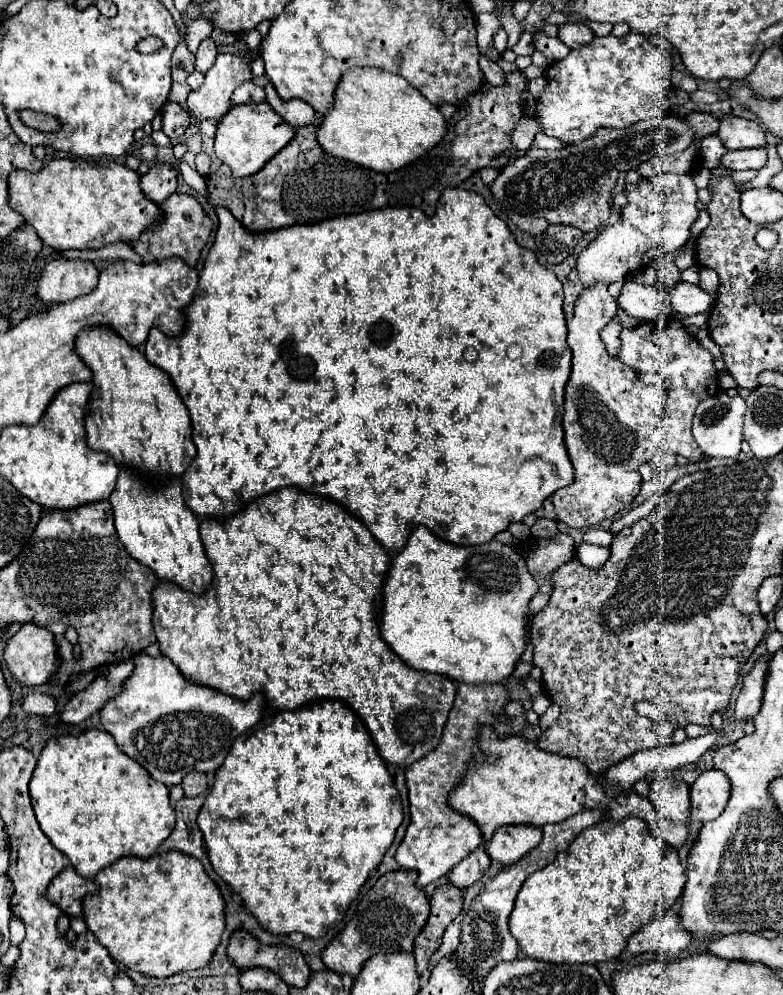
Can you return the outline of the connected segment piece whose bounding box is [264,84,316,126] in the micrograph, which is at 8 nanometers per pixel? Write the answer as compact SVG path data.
M266 84L266 102L290 124L290 126L304 126L304 124L312 124L316 118L316 112L312 110L312 106L308 106L304 100L284 100L278 96L278 92L274 90L272 84Z

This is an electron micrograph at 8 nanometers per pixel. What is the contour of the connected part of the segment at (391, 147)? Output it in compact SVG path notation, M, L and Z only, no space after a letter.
M350 68L338 82L330 110L316 120L316 138L320 148L336 158L344 158L376 172L398 170L444 136L446 120L402 76L380 68Z

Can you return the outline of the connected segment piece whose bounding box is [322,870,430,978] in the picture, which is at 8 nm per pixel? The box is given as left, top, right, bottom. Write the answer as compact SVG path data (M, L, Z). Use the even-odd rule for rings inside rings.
M396 870L382 876L360 900L354 918L344 926L344 930L324 948L322 960L328 970L338 974L356 976L360 966L374 954L386 952L412 952L414 938L420 934L422 926L430 916L430 902L422 888L416 886L416 870ZM392 884L392 890L386 886Z

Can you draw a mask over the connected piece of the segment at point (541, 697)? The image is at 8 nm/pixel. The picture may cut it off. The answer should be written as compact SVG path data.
M538 693L531 696L532 709L540 716L548 709L552 701L544 693Z

